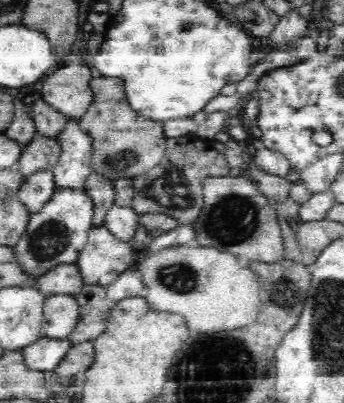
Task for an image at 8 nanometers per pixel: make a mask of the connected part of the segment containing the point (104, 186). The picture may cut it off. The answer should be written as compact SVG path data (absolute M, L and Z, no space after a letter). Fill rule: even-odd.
M92 171L86 178L84 190L93 199L93 225L100 227L108 211L115 205L115 186L108 176Z

